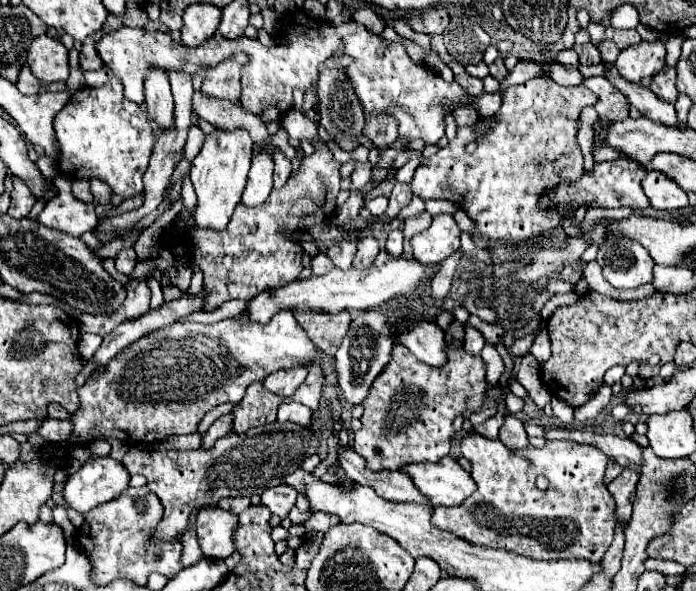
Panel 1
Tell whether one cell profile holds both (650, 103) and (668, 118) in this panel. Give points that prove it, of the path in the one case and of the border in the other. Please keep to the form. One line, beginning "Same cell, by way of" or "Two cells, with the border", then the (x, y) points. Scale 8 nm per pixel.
Same cell, by way of (660, 110)

